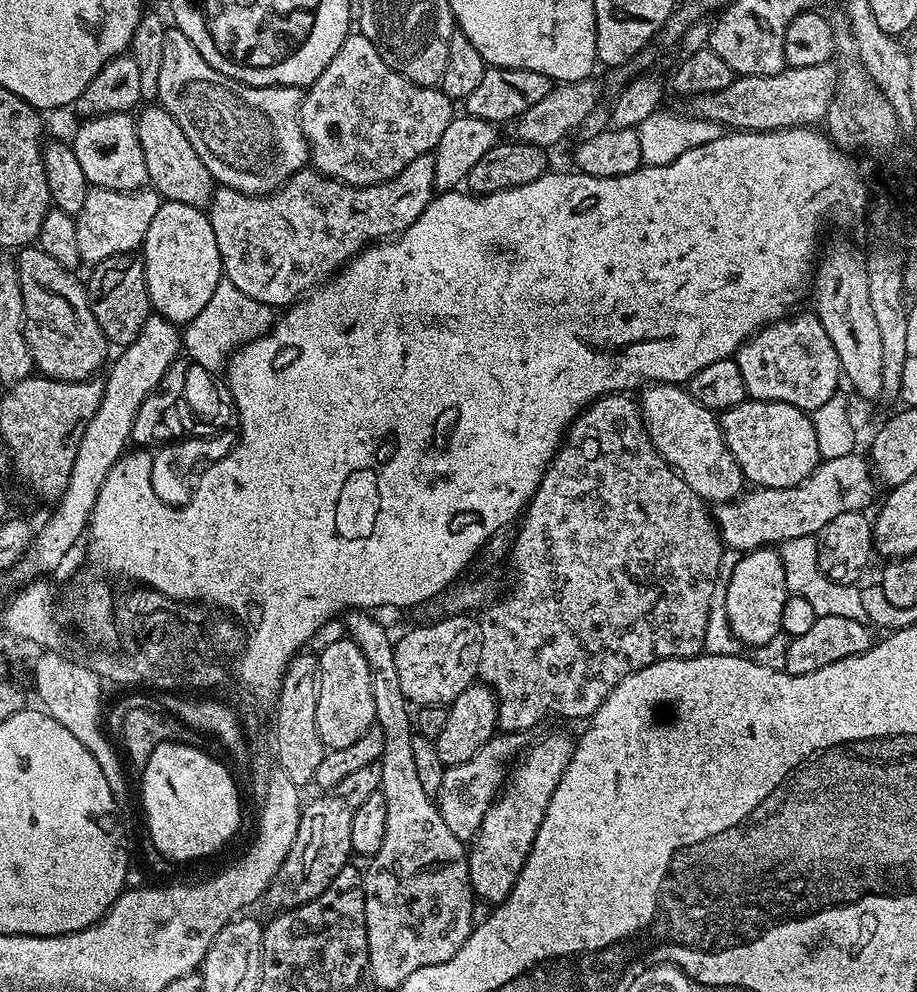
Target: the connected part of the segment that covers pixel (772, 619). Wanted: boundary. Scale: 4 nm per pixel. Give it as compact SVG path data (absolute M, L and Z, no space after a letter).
M765 546L743 553L734 567L730 584L726 586L726 618L729 619L729 630L744 646L761 646L770 642L775 635L782 632L782 606L788 601L789 595L784 559L775 547Z

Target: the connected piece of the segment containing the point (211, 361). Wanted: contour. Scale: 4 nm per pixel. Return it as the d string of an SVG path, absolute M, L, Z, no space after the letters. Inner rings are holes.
M222 278L218 286L214 286L214 295L206 307L182 328L182 348L187 359L193 364L206 367L211 373L219 373L228 363L229 356L243 344L263 336L274 323L273 305L263 304L250 294L242 294L234 282ZM220 368L220 369L219 369Z

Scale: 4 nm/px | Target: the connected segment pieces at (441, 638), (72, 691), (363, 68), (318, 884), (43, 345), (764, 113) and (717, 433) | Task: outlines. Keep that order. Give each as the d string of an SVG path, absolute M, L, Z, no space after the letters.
M448 614L445 620L412 628L394 644L398 682L409 705L451 704L474 680L474 653L478 648L478 624L468 614Z
M60 650L43 651L34 664L34 684L42 702L41 707L60 726L66 727L82 746L86 746L101 767L116 804L122 806L128 798L128 780L121 762L116 759L113 746L102 732L101 679L92 674L89 665L80 664L62 653Z
M350 34L342 42L338 54L334 54L334 58L330 58L330 66L326 66L326 70L322 70L322 74L318 74L316 81L309 84L303 93L300 101L300 125L308 140L311 167L315 168L317 172L322 173L323 176L331 176L334 180L341 180L343 184L380 184L383 180L389 180L391 176L397 176L403 168L410 166L410 162L414 162L414 158L427 156L433 151L440 137L445 133L446 126L454 117L452 108L454 108L454 101L439 86L423 88L410 82L410 78L390 70L390 66L386 66L386 62L382 62L382 54L378 54L378 50L374 46L374 42L370 42L370 38Z
M320 794L317 800L309 804L307 801L301 807L298 834L286 854L284 865L267 890L267 899L272 899L274 903L280 904L276 906L287 910L318 898L318 894L322 894L322 890L334 882L338 870L342 870L353 855L350 842L352 810L341 796L335 794Z
M25 246L15 253L18 266L18 282L22 282L22 302L24 303L24 337L30 346L30 354L35 371L49 380L90 380L97 375L100 367L105 367L109 359L110 345L90 310L87 287L76 277L75 271L64 268L50 254L38 246Z
M829 62L827 64L819 64L818 66L798 66L797 68L784 67L778 74L770 74L769 76L736 76L730 82L730 86L726 86L726 90L718 90L710 94L698 94L691 97L687 101L688 108L686 108L687 115L697 116L700 120L709 120L715 124L719 124L728 130L735 130L737 132L777 132L779 128L802 128L805 126L816 126L827 117L828 107L836 94L836 83L840 77L837 65Z
M649 383L640 394L640 414L650 442L665 462L688 483L690 490L697 492L705 502L734 500L745 491L744 475L734 454L730 454L726 446L717 413L699 404L688 393L687 387L678 384Z

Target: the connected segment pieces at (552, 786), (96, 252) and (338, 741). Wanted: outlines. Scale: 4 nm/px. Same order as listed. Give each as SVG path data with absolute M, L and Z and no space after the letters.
M552 732L533 748L531 745L511 765L496 801L492 803L490 810L486 810L486 818L482 818L467 853L473 893L489 906L499 904L510 894L530 854L532 843L538 834L538 826L542 824L542 818L546 814L546 806L570 762L573 747L573 737L568 737L564 732Z
M151 186L137 188L135 192L89 187L86 202L82 202L82 210L74 218L81 261L95 266L119 252L135 253L143 245L146 230L150 230L150 222L154 222L161 203L160 193Z
M347 638L332 640L321 652L318 652L320 670L318 673L318 738L325 749L354 746L366 730L376 723L376 707L374 694L370 694L370 669L366 666L366 658L362 658L362 650Z

